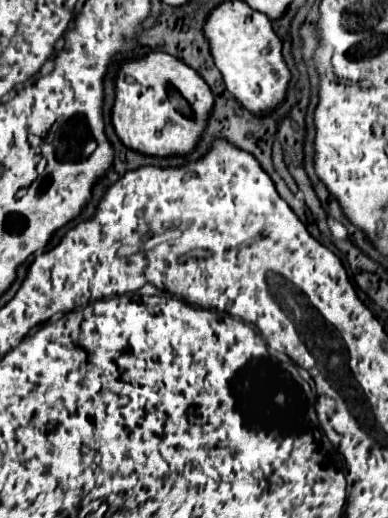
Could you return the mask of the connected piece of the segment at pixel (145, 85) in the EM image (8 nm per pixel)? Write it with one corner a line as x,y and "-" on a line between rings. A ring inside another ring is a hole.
150,52
142,60
124,62
120,66
120,74
116,80
116,100
112,108
112,124
116,128
118,138
130,150
136,150
154,158
170,158
170,156
186,156
192,154
198,146
208,118
212,114
214,96
204,78
180,62
178,58
164,52
-
168,88
178,90
194,110
194,118
182,116
168,102

